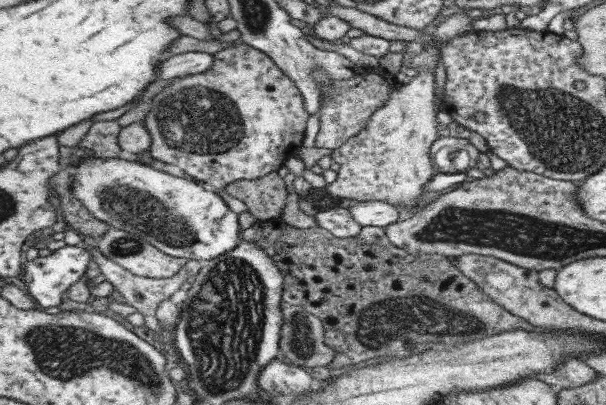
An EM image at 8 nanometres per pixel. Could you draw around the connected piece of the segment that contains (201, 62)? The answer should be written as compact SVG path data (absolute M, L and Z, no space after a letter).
M186 52L173 55L160 64L160 78L170 80L187 74L198 74L213 65L213 56L204 52Z

